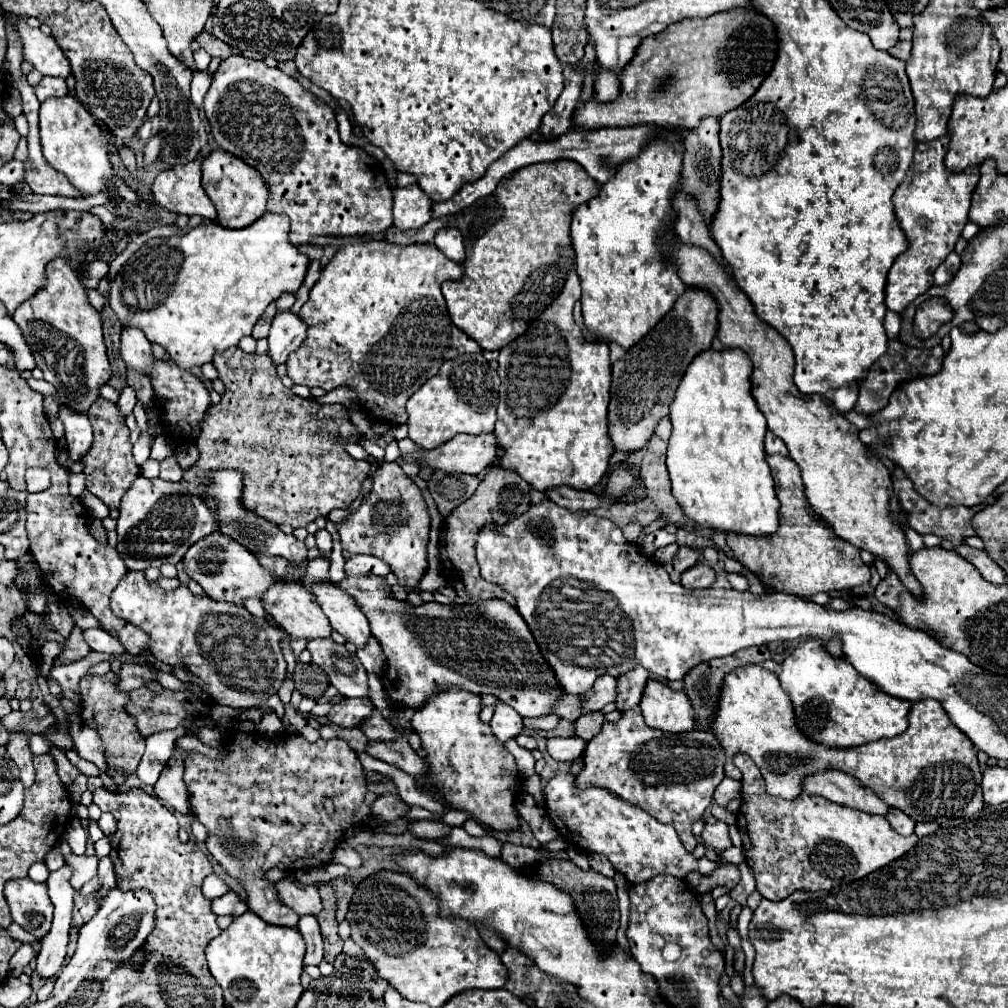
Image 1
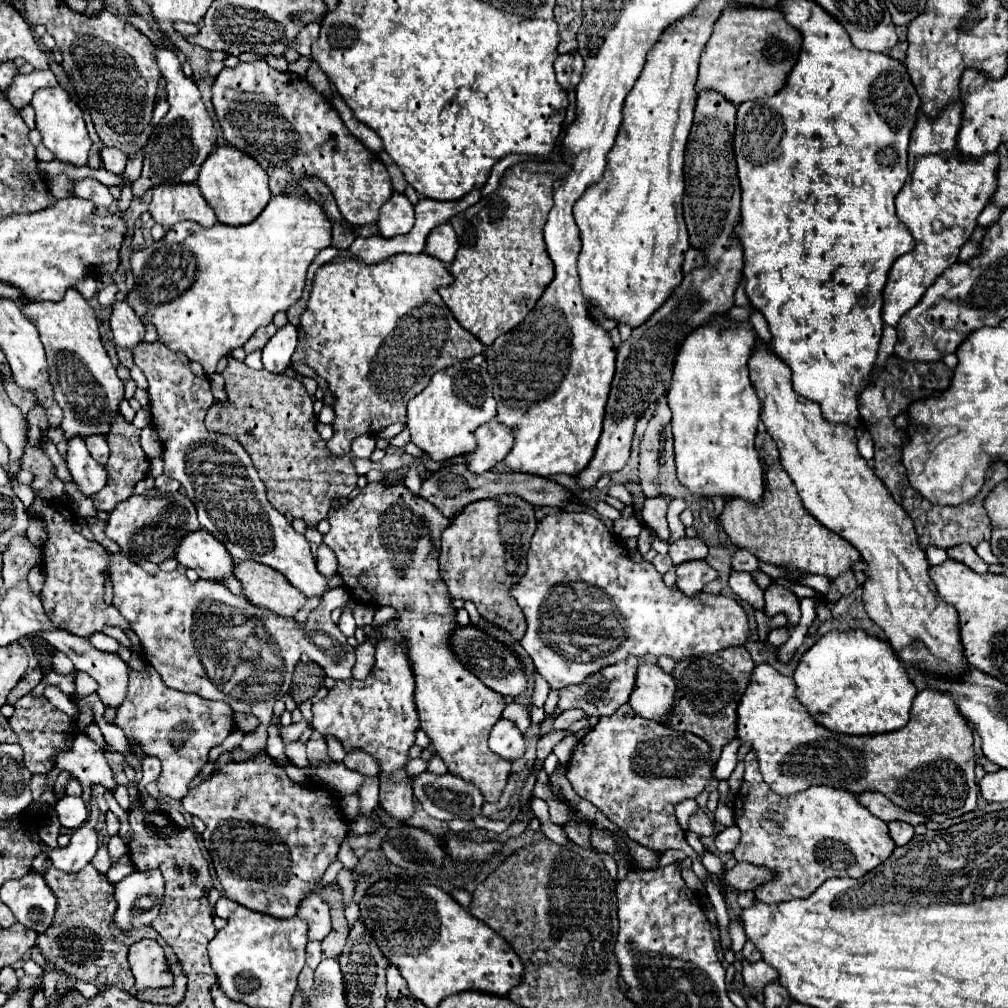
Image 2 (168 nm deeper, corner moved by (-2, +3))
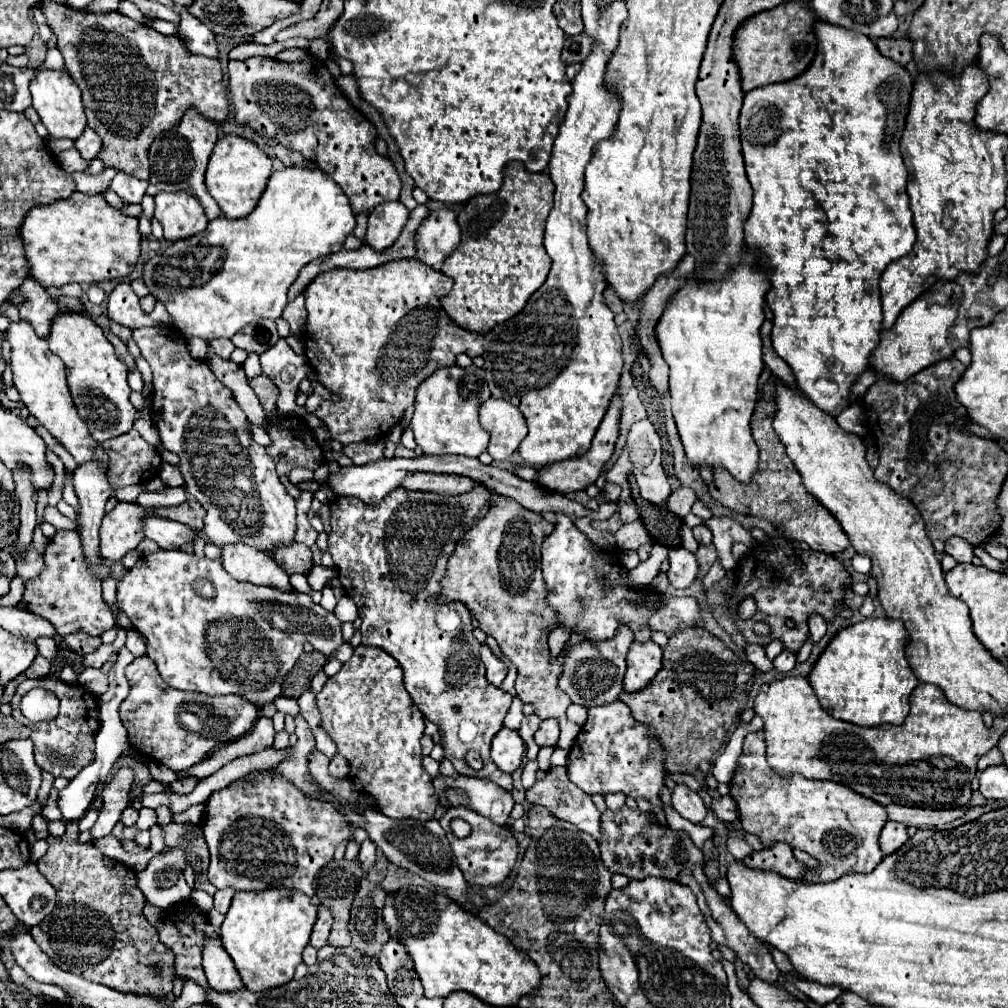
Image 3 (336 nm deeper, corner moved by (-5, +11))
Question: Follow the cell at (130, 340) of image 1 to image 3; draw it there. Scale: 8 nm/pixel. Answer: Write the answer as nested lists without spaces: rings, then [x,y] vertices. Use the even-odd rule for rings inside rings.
[[[127,282],[115,286],[115,290],[109,294],[107,308],[109,308],[109,318],[129,330],[143,326],[167,326],[171,323],[171,316],[159,301],[151,313],[145,314],[143,308],[139,306],[137,294],[131,290]]]

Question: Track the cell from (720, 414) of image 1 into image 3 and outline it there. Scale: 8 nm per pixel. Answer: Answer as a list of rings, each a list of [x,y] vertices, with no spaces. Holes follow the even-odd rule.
[[[745,250],[743,260],[725,280],[697,284],[689,278],[685,286],[671,298],[655,328],[661,354],[671,370],[671,408],[689,464],[697,468],[707,466],[711,470],[723,468],[741,484],[749,484],[759,468],[759,448],[751,436],[749,422],[757,404],[759,376],[763,372],[761,324],[765,320],[763,298],[767,290],[767,276],[763,276],[763,272],[757,268],[755,256]]]

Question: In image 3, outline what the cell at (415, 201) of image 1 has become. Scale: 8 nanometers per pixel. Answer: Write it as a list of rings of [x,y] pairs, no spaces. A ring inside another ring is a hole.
[[[399,200],[375,206],[369,214],[369,228],[365,234],[365,242],[377,250],[389,248],[403,232],[407,220],[409,210]]]

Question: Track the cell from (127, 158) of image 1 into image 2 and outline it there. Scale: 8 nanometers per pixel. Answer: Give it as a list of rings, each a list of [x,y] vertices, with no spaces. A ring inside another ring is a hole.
[[[100,148],[100,160],[102,160],[102,168],[114,174],[122,174],[128,158],[118,150],[118,148]]]

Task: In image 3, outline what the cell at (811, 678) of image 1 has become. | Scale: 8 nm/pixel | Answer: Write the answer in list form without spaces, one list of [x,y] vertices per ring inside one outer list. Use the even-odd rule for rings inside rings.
[[[867,618],[839,630],[815,662],[809,684],[821,706],[837,720],[857,726],[903,724],[917,678],[905,658],[907,632],[899,620]]]

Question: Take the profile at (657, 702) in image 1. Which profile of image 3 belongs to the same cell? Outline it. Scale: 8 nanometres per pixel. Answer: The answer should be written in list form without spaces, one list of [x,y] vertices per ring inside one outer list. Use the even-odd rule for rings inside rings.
[[[633,642],[627,654],[627,674],[623,686],[627,692],[643,690],[655,672],[663,666],[663,650],[655,642]]]

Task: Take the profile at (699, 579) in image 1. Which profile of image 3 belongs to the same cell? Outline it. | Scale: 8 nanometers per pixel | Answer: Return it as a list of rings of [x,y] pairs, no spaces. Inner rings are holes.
[[[683,546],[671,548],[669,550],[669,562],[671,562],[671,566],[669,566],[667,574],[669,574],[671,586],[681,588],[681,590],[689,588],[691,582],[697,578],[697,572],[699,572],[699,562],[697,562],[695,554],[685,550]]]

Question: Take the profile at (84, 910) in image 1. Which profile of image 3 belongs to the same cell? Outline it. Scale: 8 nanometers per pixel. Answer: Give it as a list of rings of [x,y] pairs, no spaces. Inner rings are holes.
[[[67,824],[67,832],[61,838],[49,836],[47,854],[37,862],[39,872],[53,884],[57,890],[57,906],[41,924],[33,926],[29,934],[39,944],[43,952],[59,952],[59,968],[73,972],[89,982],[97,982],[109,986],[119,992],[133,992],[133,994],[153,994],[153,996],[167,996],[173,992],[173,982],[177,980],[175,974],[175,954],[167,948],[161,940],[153,924],[143,914],[145,898],[137,888],[135,870],[129,866],[111,860],[95,850],[93,844],[77,844],[75,838],[79,836],[77,824]],[[157,964],[161,968],[159,974],[151,970]]]

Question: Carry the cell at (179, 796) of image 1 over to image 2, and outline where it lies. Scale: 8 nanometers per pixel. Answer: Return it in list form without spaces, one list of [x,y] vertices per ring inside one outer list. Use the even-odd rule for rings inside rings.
[[[146,666],[142,672],[130,672],[126,698],[116,710],[112,724],[124,730],[130,744],[140,744],[144,754],[156,756],[162,762],[158,788],[174,800],[182,800],[188,794],[188,782],[198,776],[206,764],[210,748],[222,744],[228,734],[238,730],[234,710],[228,704],[204,700],[196,694],[184,694],[164,686],[152,666]]]

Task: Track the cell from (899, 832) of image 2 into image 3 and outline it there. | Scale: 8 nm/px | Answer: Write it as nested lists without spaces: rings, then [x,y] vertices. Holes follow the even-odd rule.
[[[887,822],[881,830],[881,850],[883,850],[883,856],[885,854],[891,854],[895,850],[899,850],[905,842],[909,840],[909,834],[907,834],[907,826],[905,824],[895,824],[895,822]]]

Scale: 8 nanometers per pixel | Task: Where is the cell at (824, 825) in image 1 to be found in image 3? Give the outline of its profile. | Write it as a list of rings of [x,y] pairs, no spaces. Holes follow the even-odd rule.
[[[763,730],[745,736],[743,754],[731,780],[731,796],[737,802],[743,830],[755,834],[765,848],[787,842],[819,862],[817,868],[805,870],[803,884],[833,882],[847,872],[867,874],[883,860],[879,832],[887,822],[885,808],[835,782],[807,780],[799,774],[791,778],[775,776],[765,760]]]

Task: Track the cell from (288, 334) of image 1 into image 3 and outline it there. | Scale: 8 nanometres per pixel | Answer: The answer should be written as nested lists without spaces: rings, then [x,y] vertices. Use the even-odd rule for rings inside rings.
[[[279,338],[277,344],[273,344],[267,352],[261,354],[261,368],[281,390],[277,400],[279,410],[285,414],[295,412],[295,388],[307,376],[307,358],[295,354],[287,340]]]

